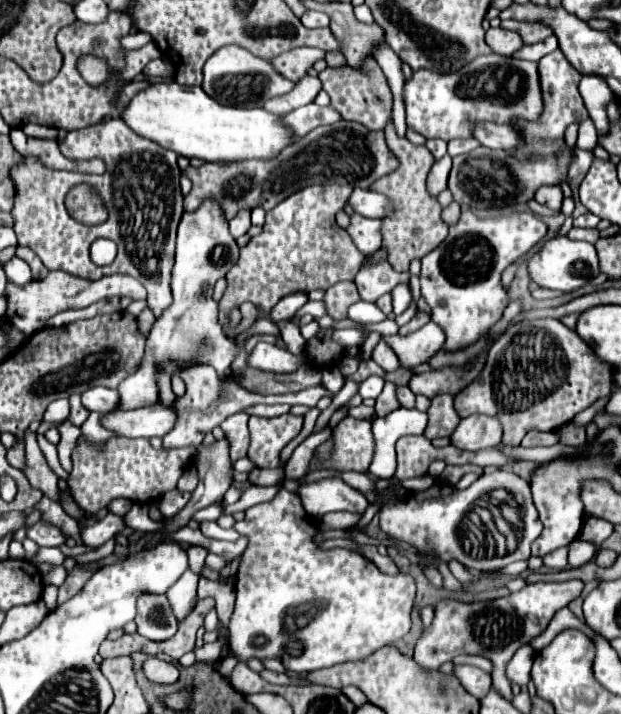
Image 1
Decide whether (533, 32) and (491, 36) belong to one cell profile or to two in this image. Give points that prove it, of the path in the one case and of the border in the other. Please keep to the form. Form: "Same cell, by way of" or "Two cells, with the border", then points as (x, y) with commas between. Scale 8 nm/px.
Two cells, with the border (501, 26), (502, 29), (507, 29), (518, 33), (518, 35), (520, 35), (522, 41), (525, 44)

